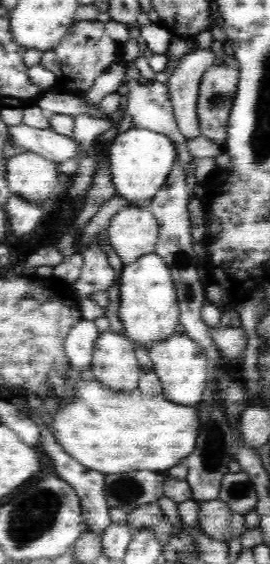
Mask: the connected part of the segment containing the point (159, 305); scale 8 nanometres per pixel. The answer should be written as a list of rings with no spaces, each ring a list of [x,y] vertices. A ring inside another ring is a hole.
[[[156,252],[142,255],[134,263],[126,264],[120,276],[119,318],[124,324],[125,337],[149,348],[157,341],[174,335],[179,325],[179,303],[169,268]]]

